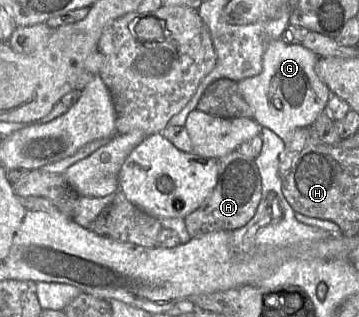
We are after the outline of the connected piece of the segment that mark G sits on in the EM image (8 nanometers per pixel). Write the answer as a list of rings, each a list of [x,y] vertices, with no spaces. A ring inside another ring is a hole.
[[[281,39],[271,41],[264,52],[262,72],[254,77],[237,82],[244,100],[253,110],[253,119],[261,126],[271,129],[288,145],[294,132],[299,128],[309,128],[318,116],[325,111],[331,92],[315,72],[318,56],[312,51],[296,44],[287,44]]]

